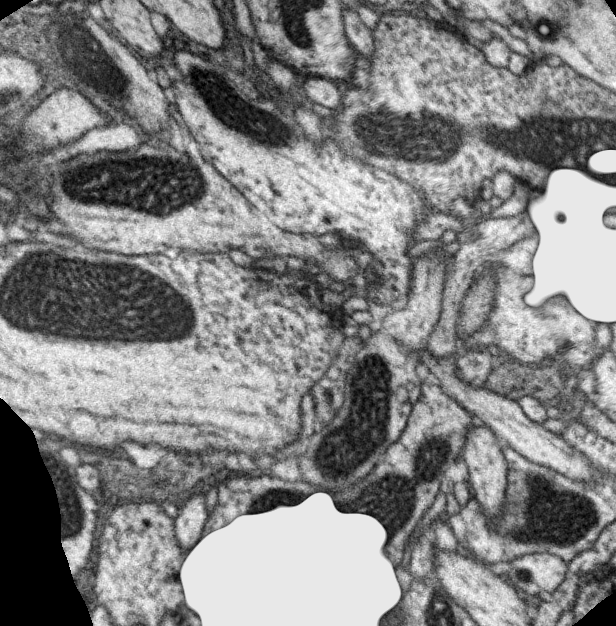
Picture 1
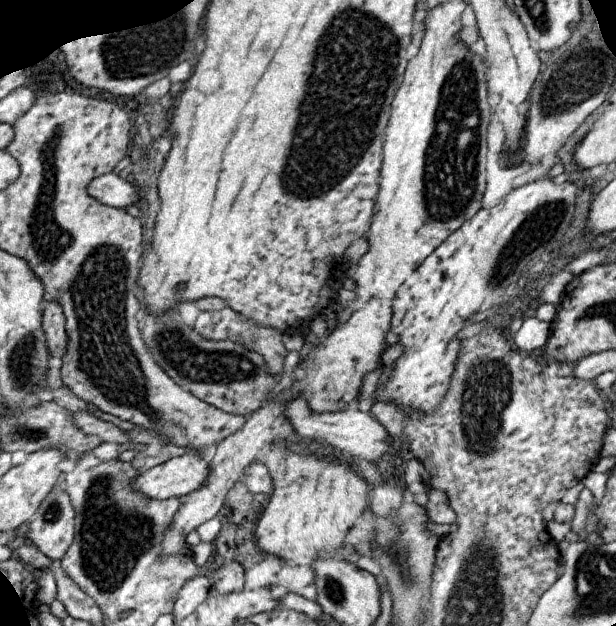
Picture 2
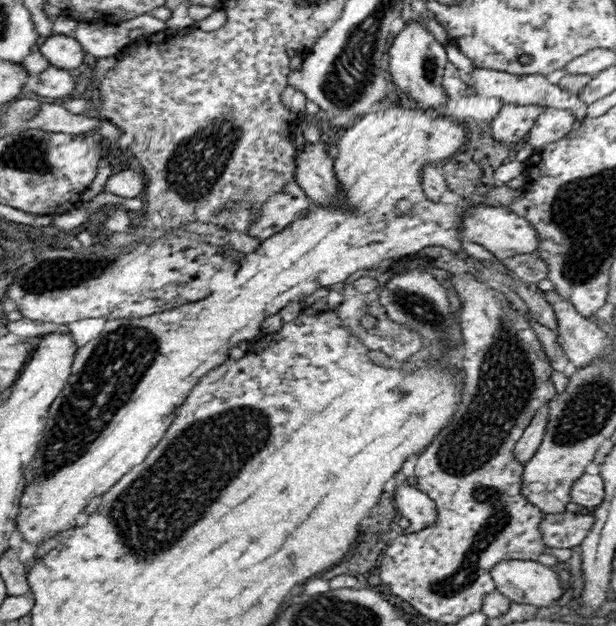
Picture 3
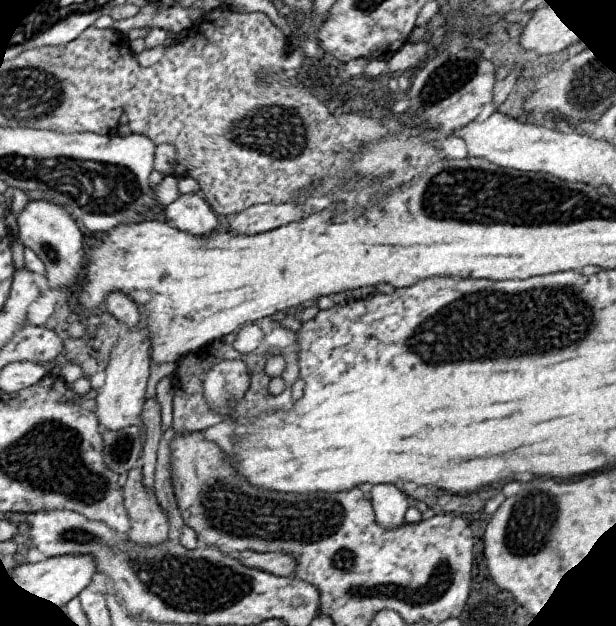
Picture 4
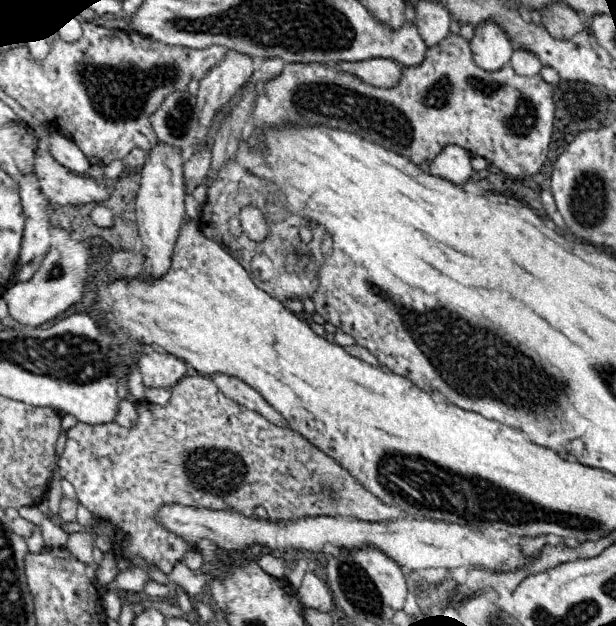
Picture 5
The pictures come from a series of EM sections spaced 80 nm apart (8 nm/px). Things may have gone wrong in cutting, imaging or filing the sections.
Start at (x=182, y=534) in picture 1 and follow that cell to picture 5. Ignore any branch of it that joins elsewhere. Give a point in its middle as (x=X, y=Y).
(x=453, y=164)

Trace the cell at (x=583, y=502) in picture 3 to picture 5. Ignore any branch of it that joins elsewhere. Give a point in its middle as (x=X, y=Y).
(x=389, y=8)

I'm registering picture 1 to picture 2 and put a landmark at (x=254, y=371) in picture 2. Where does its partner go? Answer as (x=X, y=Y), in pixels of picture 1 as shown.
(x=376, y=363)

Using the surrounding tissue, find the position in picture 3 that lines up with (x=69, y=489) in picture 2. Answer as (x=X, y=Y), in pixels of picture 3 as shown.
(x=609, y=284)

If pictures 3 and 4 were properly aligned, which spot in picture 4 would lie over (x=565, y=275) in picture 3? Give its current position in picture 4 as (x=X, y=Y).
(x=108, y=481)

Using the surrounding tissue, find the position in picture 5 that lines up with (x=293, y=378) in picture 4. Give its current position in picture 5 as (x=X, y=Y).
(x=318, y=247)

